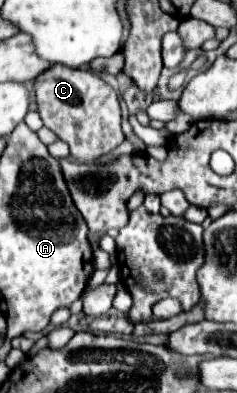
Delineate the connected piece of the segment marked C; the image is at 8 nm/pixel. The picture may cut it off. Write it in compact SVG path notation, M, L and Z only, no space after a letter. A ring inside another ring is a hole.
M62 64L52 66L52 70L46 70L36 80L36 100L44 126L64 140L70 146L72 158L80 162L92 162L100 158L100 154L106 154L124 142L124 134L120 130L122 112L118 94L90 70L74 70Z

